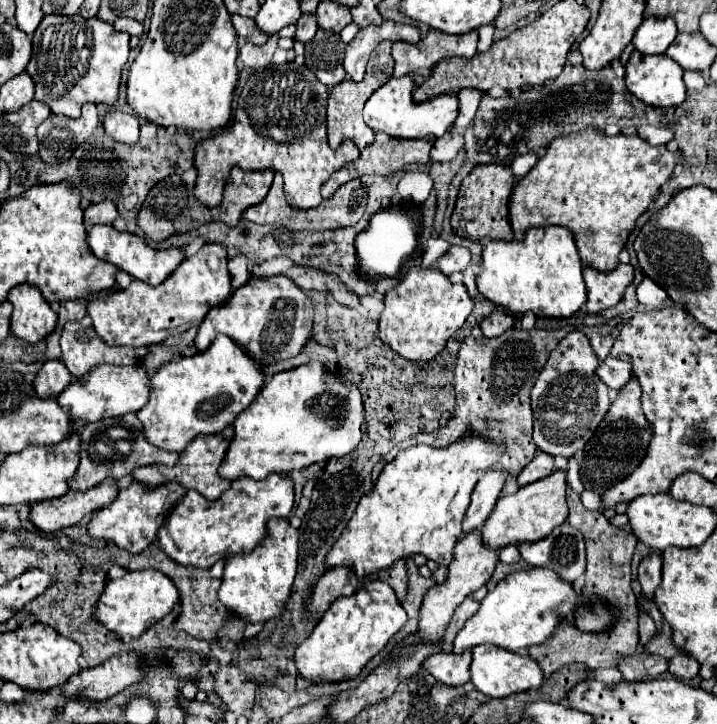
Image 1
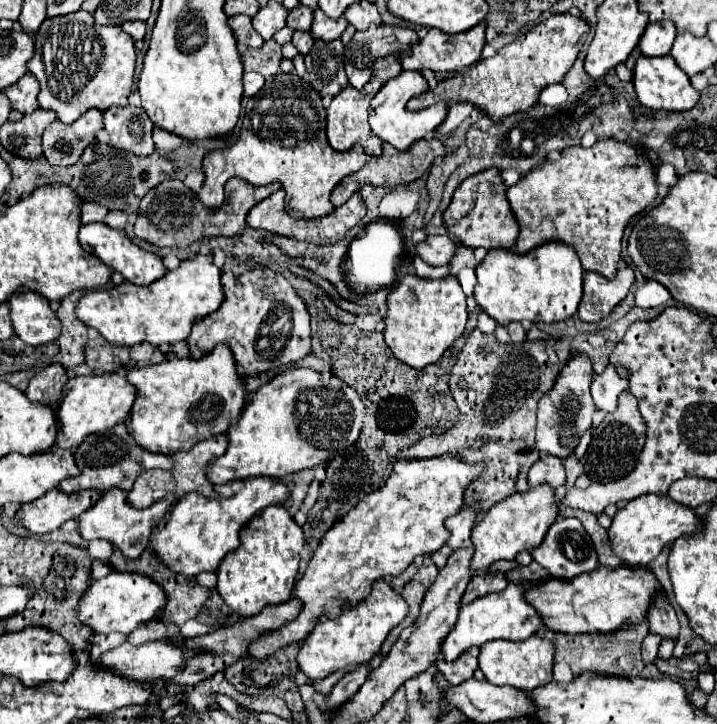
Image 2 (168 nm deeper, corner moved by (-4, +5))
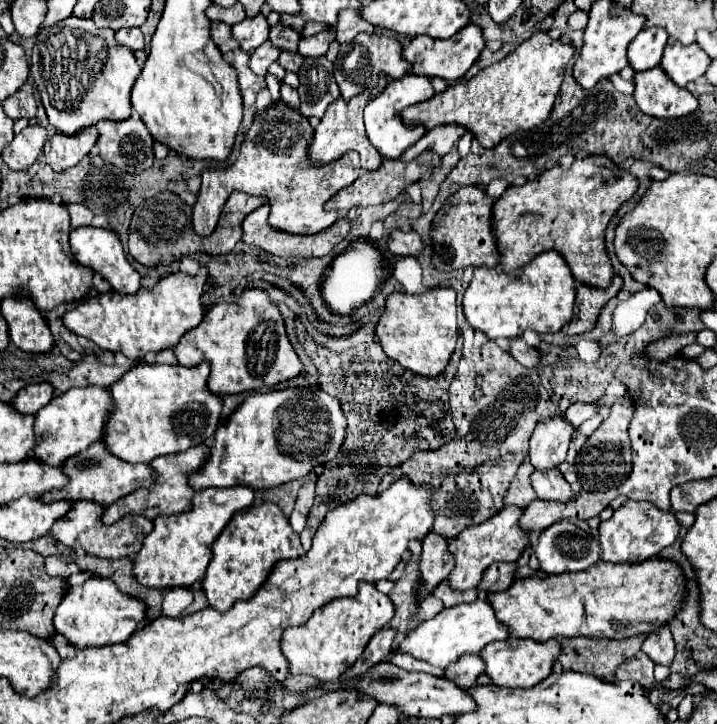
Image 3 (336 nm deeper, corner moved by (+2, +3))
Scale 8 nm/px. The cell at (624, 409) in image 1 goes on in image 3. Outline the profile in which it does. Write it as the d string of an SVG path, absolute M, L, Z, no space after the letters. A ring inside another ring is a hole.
M630 396L618 398L612 408L610 416L594 430L594 434L586 440L584 448L576 456L576 474L578 482L584 490L606 490L620 486L630 476L630 438L628 438L628 424L634 414L634 402Z

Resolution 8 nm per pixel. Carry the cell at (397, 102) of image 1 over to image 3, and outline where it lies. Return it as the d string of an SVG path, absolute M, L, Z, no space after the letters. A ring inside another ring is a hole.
M409 73L408 76L402 76L398 80L390 80L388 86L376 98L372 98L364 108L366 134L372 146L386 158L400 158L406 152L406 148L418 142L426 132L424 128L418 128L418 124L406 126L400 118L400 112L412 104L430 99L435 93L430 78L426 76Z

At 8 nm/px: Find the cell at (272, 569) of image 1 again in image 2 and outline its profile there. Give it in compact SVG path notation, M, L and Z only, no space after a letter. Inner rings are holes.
M268 506L240 530L240 546L224 556L216 576L216 590L238 616L256 616L264 606L286 602L298 574L298 552L304 546L302 528L282 506Z

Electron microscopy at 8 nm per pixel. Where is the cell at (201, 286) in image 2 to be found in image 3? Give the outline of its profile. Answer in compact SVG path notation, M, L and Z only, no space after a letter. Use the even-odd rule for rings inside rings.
M200 266L198 274L172 272L162 278L154 288L142 288L136 294L120 294L120 292L104 292L96 294L76 308L64 314L64 324L78 336L84 336L98 344L102 350L122 352L132 360L144 358L148 352L162 352L178 344L184 332L196 328L204 314L206 306L202 304L204 286L208 282L208 268Z

